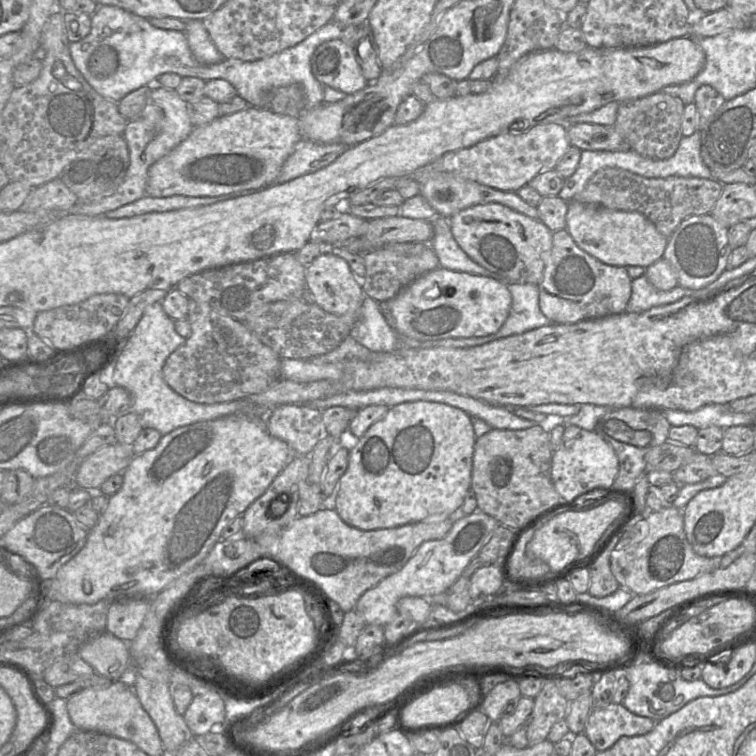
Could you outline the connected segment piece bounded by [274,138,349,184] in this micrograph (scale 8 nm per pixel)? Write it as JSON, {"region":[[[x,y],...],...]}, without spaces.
{"region":[[[302,138],[283,163],[274,184],[315,172],[334,162],[348,148],[348,145],[342,143],[324,144]]]}

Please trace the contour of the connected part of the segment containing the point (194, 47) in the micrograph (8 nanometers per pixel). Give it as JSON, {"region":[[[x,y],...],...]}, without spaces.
{"region":[[[202,20],[186,21],[184,33],[194,58],[201,64],[217,64],[225,59],[212,42]]]}

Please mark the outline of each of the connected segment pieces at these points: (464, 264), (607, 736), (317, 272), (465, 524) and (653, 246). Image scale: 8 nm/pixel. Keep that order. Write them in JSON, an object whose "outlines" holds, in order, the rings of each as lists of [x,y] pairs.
{"outlines":[[[[436,212],[436,215],[430,220],[430,222],[433,227],[433,236],[430,245],[439,259],[440,267],[492,277],[504,283],[510,283],[509,280],[503,278],[501,275],[488,270],[475,262],[461,249],[452,234],[449,218],[439,215]]],[[[609,703],[593,708],[584,729],[584,734],[597,751],[605,751],[621,737],[645,735],[652,731],[656,721],[629,711],[623,704]]],[[[323,250],[310,264],[306,266],[306,288],[315,299],[315,303],[328,313],[342,316],[358,314],[362,308],[364,292],[361,280],[352,272],[346,260],[331,251]]],[[[480,510],[469,515],[458,514],[444,538],[423,542],[400,570],[387,576],[361,595],[355,611],[366,624],[385,626],[398,613],[396,604],[402,597],[433,597],[445,594],[462,575],[469,562],[478,555],[499,525],[494,517]]],[[[576,200],[568,202],[566,229],[582,250],[613,266],[647,268],[663,257],[668,243],[668,238],[640,212],[613,210]]]]}

